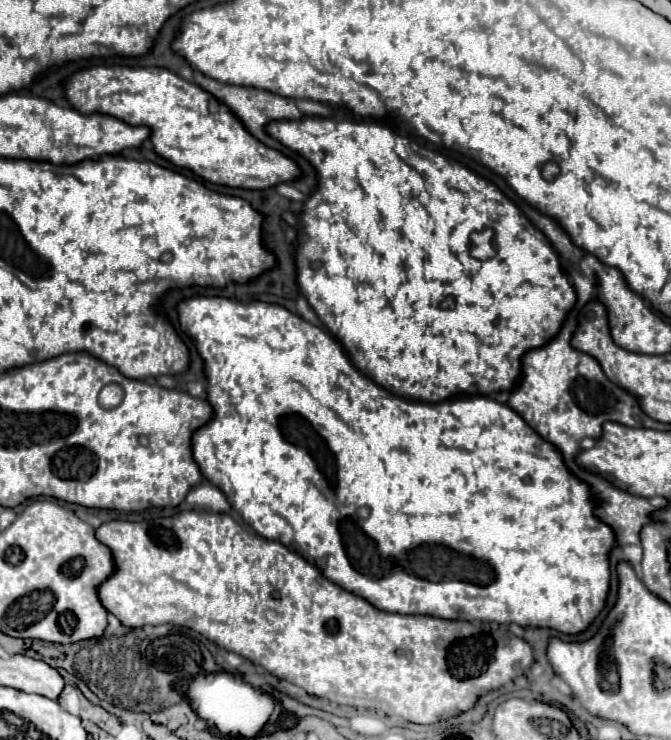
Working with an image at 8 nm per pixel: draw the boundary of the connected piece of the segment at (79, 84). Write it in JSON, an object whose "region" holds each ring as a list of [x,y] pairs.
{"region":[[[93,65],[67,77],[63,89],[67,101],[81,113],[99,111],[129,125],[149,127],[149,139],[159,157],[193,171],[209,183],[239,189],[269,189],[299,177],[299,167],[289,157],[255,141],[223,103],[169,69]]]}

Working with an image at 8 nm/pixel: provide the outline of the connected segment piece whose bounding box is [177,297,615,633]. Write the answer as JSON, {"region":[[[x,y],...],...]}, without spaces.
{"region":[[[191,297],[177,305],[177,315],[181,329],[191,337],[203,359],[207,401],[213,407],[213,419],[191,437],[193,459],[197,459],[203,479],[223,491],[231,507],[257,535],[287,545],[321,569],[329,581],[335,581],[339,587],[371,601],[371,605],[383,611],[403,615],[427,613],[433,617],[459,617],[463,621],[479,619],[501,625],[517,623],[521,627],[551,627],[561,633],[581,633],[599,615],[609,591],[611,571],[607,553],[615,545],[615,537],[611,537],[607,525],[599,525],[591,517],[587,485],[565,469],[555,447],[547,445],[511,407],[483,395],[451,397],[441,403],[405,401],[359,373],[341,345],[325,329],[311,325],[281,305],[263,301],[243,303],[227,297]]]}

